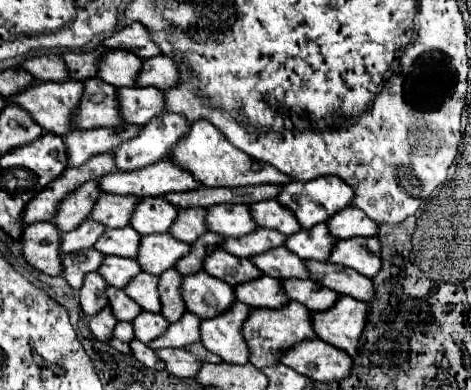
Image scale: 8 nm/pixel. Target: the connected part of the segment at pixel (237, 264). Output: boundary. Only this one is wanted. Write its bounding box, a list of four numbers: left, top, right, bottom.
[205,250,263,286]

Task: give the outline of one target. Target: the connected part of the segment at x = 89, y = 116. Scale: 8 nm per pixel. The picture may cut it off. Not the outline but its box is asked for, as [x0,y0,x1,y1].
[73,76,123,130]

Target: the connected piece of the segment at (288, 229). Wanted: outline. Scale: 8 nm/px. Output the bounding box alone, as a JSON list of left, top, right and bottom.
[249,200,301,236]

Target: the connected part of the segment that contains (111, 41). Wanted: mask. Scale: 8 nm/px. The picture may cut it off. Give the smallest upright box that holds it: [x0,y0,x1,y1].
[103,22,161,60]

